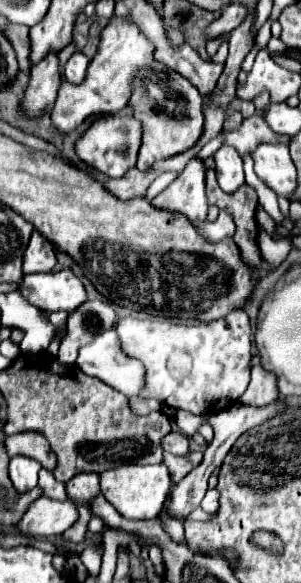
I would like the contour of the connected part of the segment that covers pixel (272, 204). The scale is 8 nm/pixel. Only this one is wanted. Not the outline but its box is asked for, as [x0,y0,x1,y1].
[244,156,285,225]

